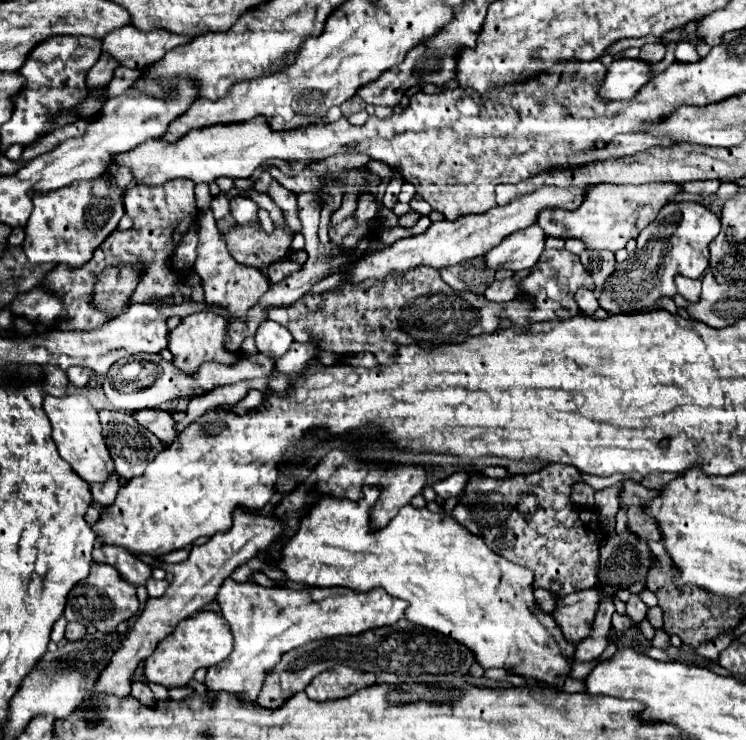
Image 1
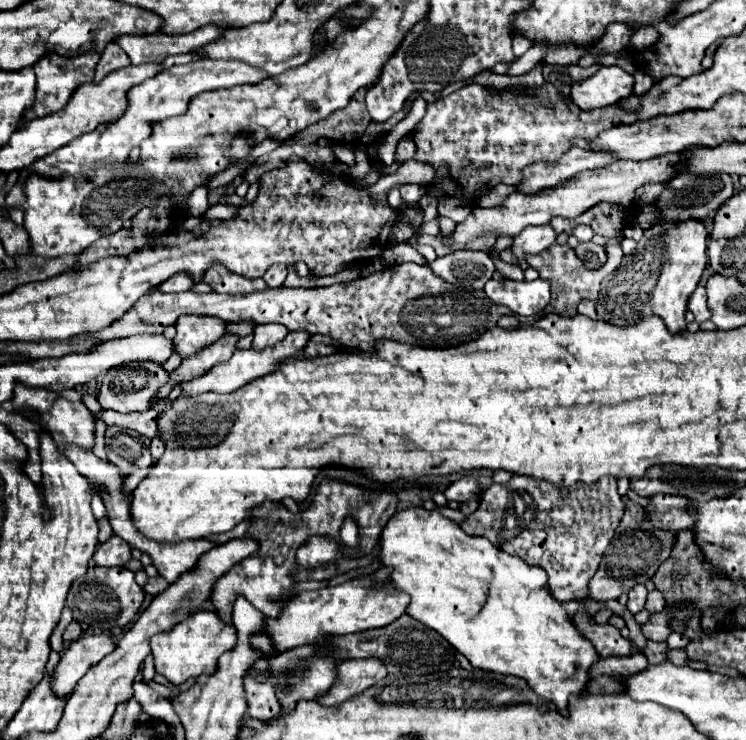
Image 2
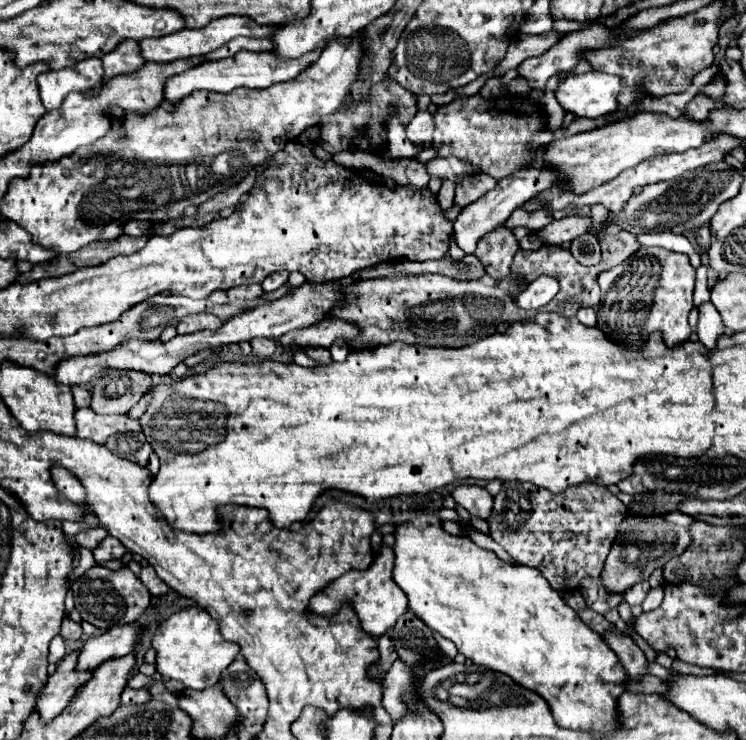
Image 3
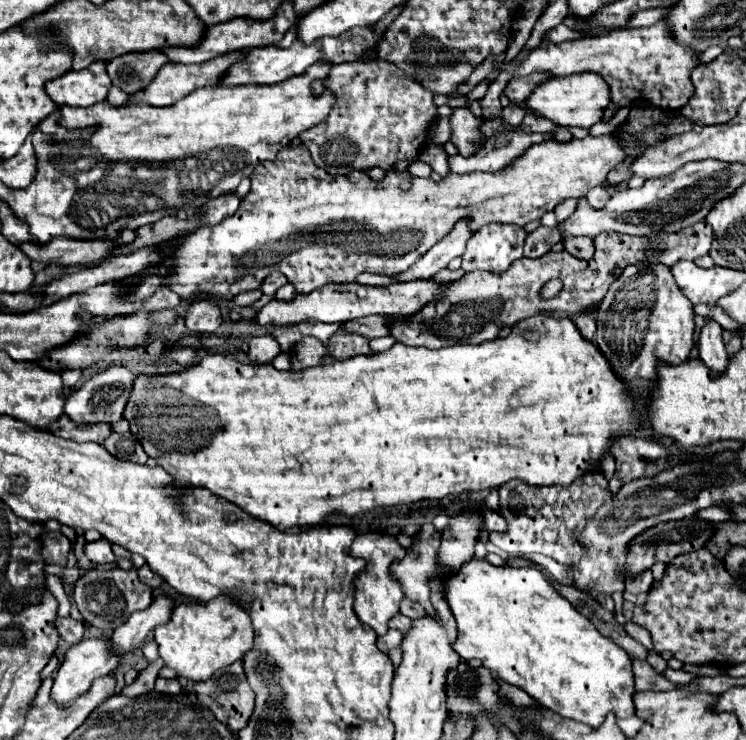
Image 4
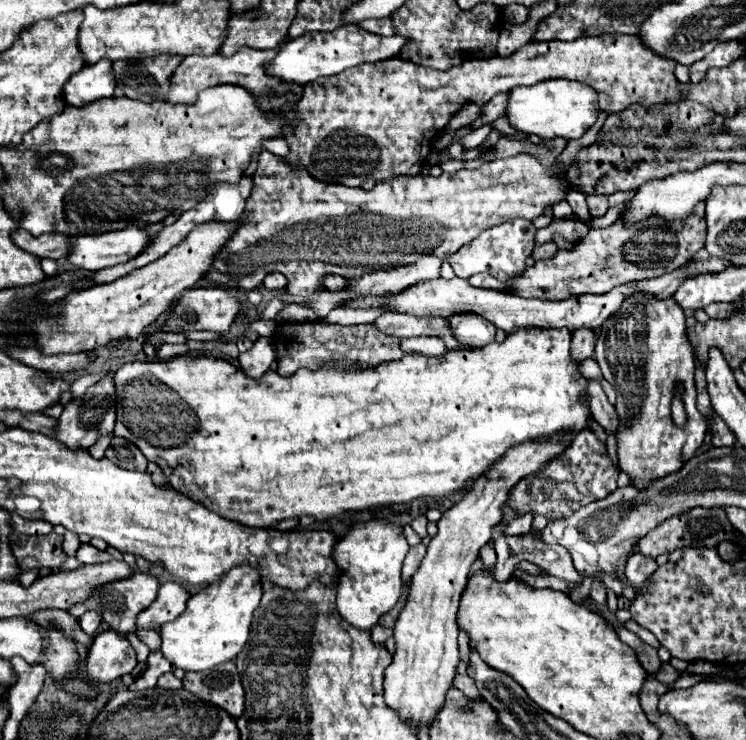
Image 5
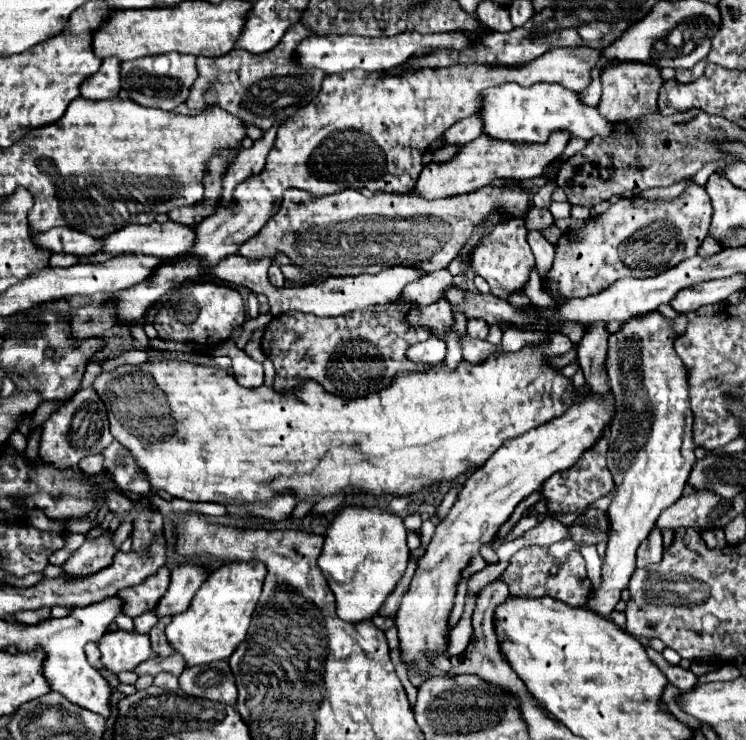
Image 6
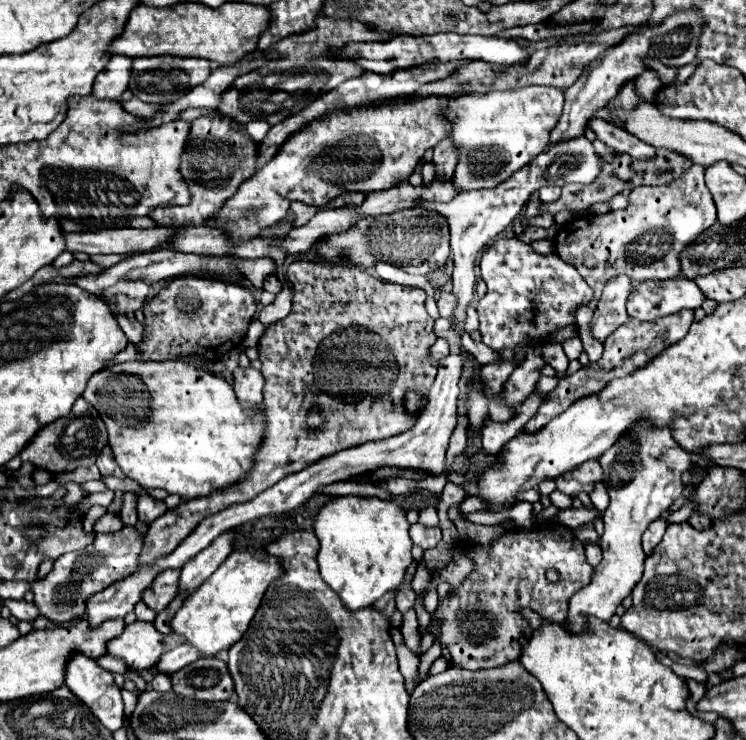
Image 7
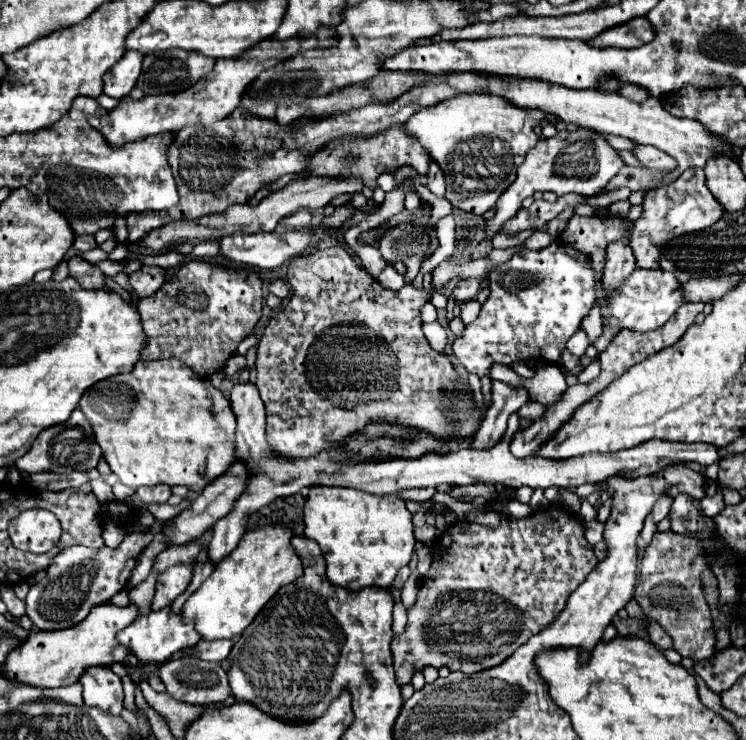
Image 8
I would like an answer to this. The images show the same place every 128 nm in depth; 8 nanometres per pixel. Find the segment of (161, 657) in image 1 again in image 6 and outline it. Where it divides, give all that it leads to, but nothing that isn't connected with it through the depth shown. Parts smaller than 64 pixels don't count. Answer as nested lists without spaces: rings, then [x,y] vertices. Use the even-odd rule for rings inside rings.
[[[250,560],[226,562],[208,576],[208,580],[194,594],[188,610],[176,614],[166,626],[166,638],[170,646],[184,656],[186,666],[210,664],[230,658],[230,654],[248,632],[266,574],[268,570],[264,564],[258,564],[258,560]]]

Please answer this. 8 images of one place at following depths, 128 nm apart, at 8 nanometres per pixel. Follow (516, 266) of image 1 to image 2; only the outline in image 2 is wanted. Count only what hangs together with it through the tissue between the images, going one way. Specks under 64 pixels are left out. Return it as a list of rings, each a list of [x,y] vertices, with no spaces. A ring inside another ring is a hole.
[[[546,224],[546,226],[532,226],[532,228],[524,228],[524,232],[520,232],[514,238],[514,254],[520,260],[520,268],[525,271],[528,268],[524,256],[526,254],[538,254],[542,250],[546,250],[548,246],[552,246],[556,242],[556,230]]]

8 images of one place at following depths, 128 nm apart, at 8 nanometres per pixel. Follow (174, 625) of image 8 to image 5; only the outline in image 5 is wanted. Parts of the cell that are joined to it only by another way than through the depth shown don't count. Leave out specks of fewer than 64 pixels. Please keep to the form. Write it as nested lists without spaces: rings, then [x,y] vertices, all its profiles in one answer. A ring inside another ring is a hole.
[[[104,630],[96,634],[94,644],[88,650],[84,676],[90,676],[90,680],[96,684],[106,684],[130,674],[136,662],[138,660],[132,644],[116,630]]]

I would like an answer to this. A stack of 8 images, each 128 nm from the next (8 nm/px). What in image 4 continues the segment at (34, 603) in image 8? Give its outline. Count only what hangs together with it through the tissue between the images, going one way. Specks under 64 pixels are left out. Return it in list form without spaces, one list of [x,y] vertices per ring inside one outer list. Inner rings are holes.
[[[106,540],[86,542],[84,544],[84,554],[96,564],[112,564],[116,560],[116,556],[112,552],[112,546]]]

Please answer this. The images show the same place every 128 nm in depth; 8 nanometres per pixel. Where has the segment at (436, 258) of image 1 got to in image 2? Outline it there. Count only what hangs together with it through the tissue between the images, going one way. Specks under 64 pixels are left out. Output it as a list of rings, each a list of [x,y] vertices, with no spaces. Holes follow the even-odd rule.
[[[664,154],[660,158],[650,158],[644,162],[630,162],[630,160],[618,160],[612,162],[606,168],[596,168],[596,170],[588,170],[588,172],[578,172],[576,176],[556,184],[554,188],[546,188],[540,190],[536,194],[510,194],[500,206],[496,208],[474,208],[472,214],[456,226],[454,232],[454,244],[468,244],[472,240],[476,240],[480,234],[484,232],[496,232],[498,236],[508,234],[508,236],[516,236],[520,234],[526,226],[540,226],[540,224],[548,224],[550,218],[554,216],[562,216],[562,218],[576,218],[580,214],[584,214],[588,208],[608,202],[620,208],[630,208],[632,206],[632,198],[636,188],[640,188],[642,184],[658,184],[658,182],[668,182],[670,178],[680,174],[680,158],[678,154]]]

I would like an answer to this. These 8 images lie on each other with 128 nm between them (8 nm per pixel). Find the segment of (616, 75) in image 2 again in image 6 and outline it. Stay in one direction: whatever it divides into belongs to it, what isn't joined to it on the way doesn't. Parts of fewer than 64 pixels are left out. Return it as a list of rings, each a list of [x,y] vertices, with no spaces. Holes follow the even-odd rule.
[[[502,84],[496,88],[488,88],[484,92],[484,104],[480,104],[482,116],[482,132],[492,140],[504,140],[512,144],[542,144],[554,130],[568,130],[572,136],[580,138],[608,138],[614,132],[614,124],[604,120],[596,108],[588,108],[580,104],[576,92],[562,88],[560,84],[534,84],[534,86],[518,86],[518,84]]]

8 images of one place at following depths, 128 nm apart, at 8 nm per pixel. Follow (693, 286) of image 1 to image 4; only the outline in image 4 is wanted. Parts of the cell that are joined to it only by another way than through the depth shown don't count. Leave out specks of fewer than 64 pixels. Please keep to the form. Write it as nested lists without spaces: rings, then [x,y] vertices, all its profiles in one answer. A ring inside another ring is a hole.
[[[708,320],[700,332],[698,340],[698,350],[700,350],[700,360],[708,366],[712,376],[722,376],[724,368],[728,366],[728,352],[722,342],[722,328],[718,322]]]

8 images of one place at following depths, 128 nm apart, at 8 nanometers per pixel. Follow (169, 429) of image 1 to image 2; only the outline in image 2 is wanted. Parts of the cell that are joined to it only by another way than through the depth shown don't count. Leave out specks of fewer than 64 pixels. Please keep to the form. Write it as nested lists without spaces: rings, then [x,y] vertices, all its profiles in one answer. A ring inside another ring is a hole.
[[[154,408],[144,410],[144,412],[130,412],[130,414],[118,414],[118,412],[102,410],[102,412],[94,414],[94,420],[102,420],[106,426],[130,428],[130,430],[134,430],[134,432],[140,432],[142,436],[154,438],[154,436],[156,436],[158,412],[156,412]]]

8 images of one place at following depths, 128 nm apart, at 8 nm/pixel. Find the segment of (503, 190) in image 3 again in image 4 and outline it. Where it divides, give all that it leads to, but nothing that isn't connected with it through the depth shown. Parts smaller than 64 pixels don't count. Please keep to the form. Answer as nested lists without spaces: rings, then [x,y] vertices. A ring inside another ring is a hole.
[[[460,220],[444,240],[434,244],[434,248],[430,248],[424,256],[420,256],[420,260],[416,260],[416,264],[412,264],[406,272],[396,274],[394,278],[398,282],[432,278],[436,272],[444,270],[452,258],[464,254],[464,248],[466,248],[466,242],[470,236],[472,236],[472,232],[468,230],[468,224],[464,220]]]

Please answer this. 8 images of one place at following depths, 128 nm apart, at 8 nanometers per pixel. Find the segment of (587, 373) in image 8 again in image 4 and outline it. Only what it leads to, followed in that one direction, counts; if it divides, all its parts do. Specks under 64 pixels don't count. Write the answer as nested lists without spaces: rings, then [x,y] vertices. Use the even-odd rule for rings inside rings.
[[[706,220],[696,222],[680,232],[658,232],[656,236],[628,236],[618,232],[602,232],[594,238],[594,258],[578,260],[566,250],[548,252],[536,260],[520,258],[502,276],[492,272],[470,272],[456,284],[450,284],[444,292],[444,300],[438,304],[428,304],[416,316],[398,318],[404,322],[394,322],[390,326],[392,336],[408,346],[444,348],[452,344],[482,344],[496,340],[504,326],[512,326],[522,318],[548,312],[552,316],[576,316],[592,304],[600,304],[606,296],[612,280],[628,264],[664,264],[672,268],[678,260],[696,260],[706,256],[712,244],[712,228]],[[560,278],[562,290],[554,298],[542,298],[540,290],[548,280]]]

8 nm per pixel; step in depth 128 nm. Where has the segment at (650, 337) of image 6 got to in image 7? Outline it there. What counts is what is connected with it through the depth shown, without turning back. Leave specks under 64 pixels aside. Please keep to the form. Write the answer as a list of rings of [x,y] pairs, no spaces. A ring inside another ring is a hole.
[[[638,424],[620,440],[620,444],[614,444],[600,456],[600,466],[604,470],[604,484],[610,492],[610,506],[606,508],[602,518],[604,534],[600,548],[604,552],[604,558],[594,568],[590,584],[576,592],[568,602],[564,628],[570,628],[572,634],[588,630],[590,614],[600,618],[602,622],[608,622],[614,616],[618,604],[622,604],[622,600],[640,582],[646,558],[640,546],[640,538],[648,524],[662,516],[682,494],[684,488],[680,476],[690,470],[692,456],[676,444],[668,428],[650,428],[648,424]]]

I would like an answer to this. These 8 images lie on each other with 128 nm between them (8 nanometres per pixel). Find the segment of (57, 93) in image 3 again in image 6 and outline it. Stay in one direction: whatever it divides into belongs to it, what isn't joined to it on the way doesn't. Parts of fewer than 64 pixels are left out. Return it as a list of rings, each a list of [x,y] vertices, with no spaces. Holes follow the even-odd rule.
[[[104,60],[100,70],[80,86],[80,94],[90,100],[106,100],[118,96],[120,86],[120,60]]]

